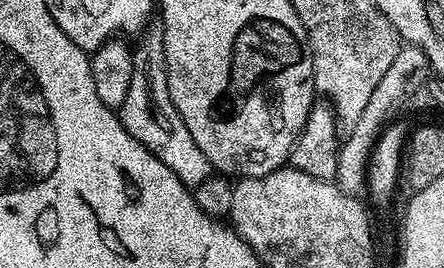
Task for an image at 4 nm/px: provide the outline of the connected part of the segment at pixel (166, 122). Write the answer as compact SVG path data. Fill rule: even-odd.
M146 27L145 31L140 33L138 40L141 41L132 49L134 70L131 75L131 86L128 87L127 98L123 100L119 109L121 124L127 130L127 134L131 134L131 138L135 138L143 146L147 146L147 150L151 154L155 154L155 158L159 158L159 162L163 162L163 166L167 166L167 170L171 170L175 174L175 178L179 178L179 182L183 182L192 190L197 187L199 182L203 182L211 175L211 165L203 154L203 150L199 150L199 146L195 146L195 138L191 138L191 130L187 130L183 118L179 118L179 110L175 110L175 102L171 102L171 90L167 90L165 47L160 27Z

